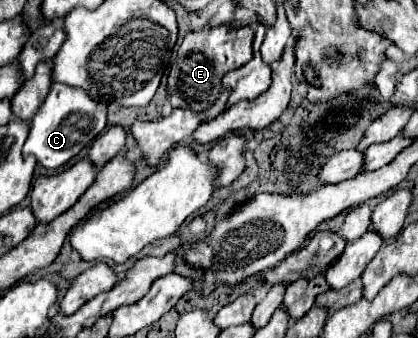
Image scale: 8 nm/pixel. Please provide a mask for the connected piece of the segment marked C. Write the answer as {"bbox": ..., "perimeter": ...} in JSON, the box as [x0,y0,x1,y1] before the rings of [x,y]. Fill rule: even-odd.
{"bbox":[23,85,107,169],"perimeter":[[[51,85],[45,103],[39,107],[31,119],[29,137],[23,145],[23,157],[33,155],[45,169],[59,169],[71,161],[85,145],[89,145],[107,125],[105,111],[97,111],[97,103],[87,97],[81,89],[71,89],[67,85]]]}

